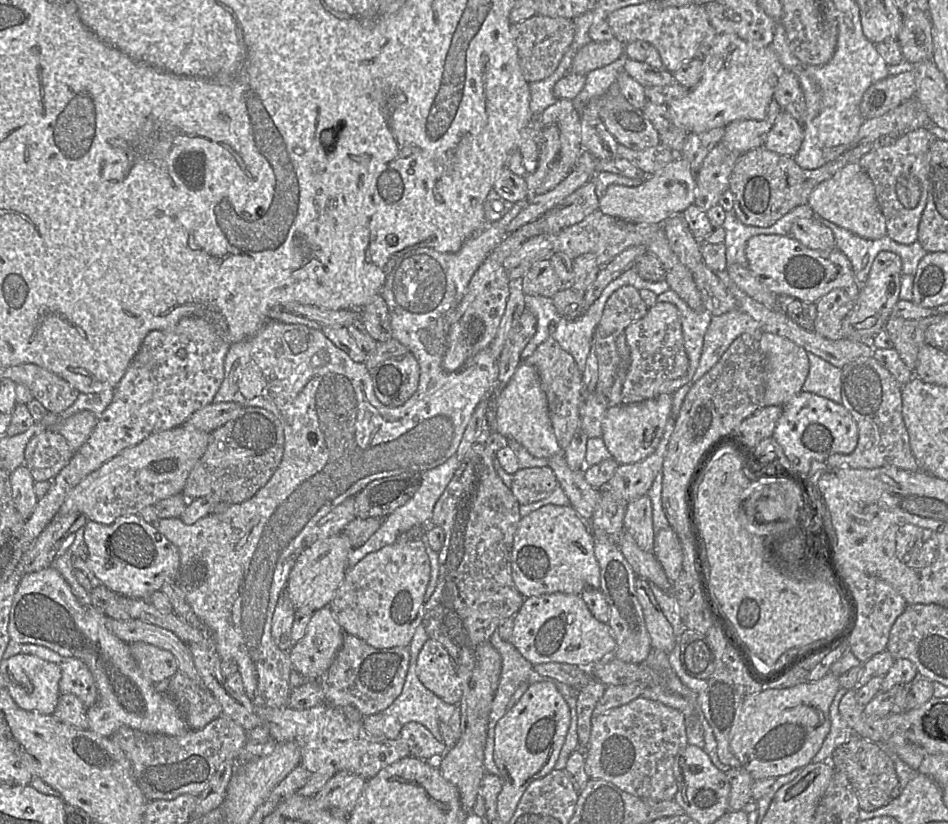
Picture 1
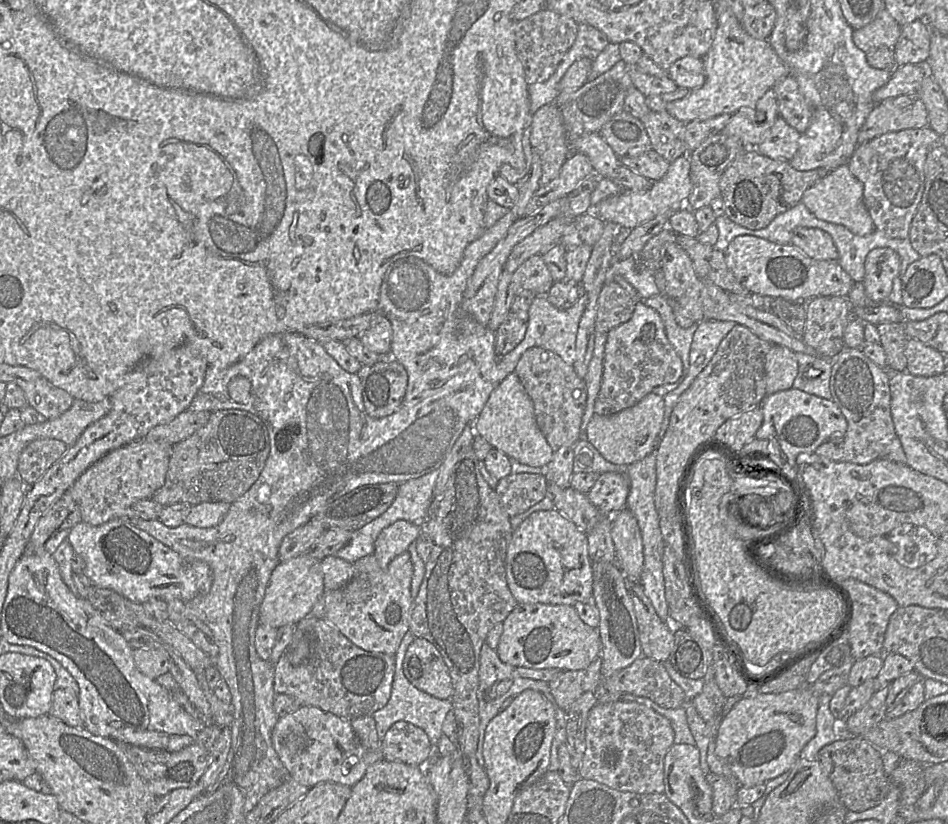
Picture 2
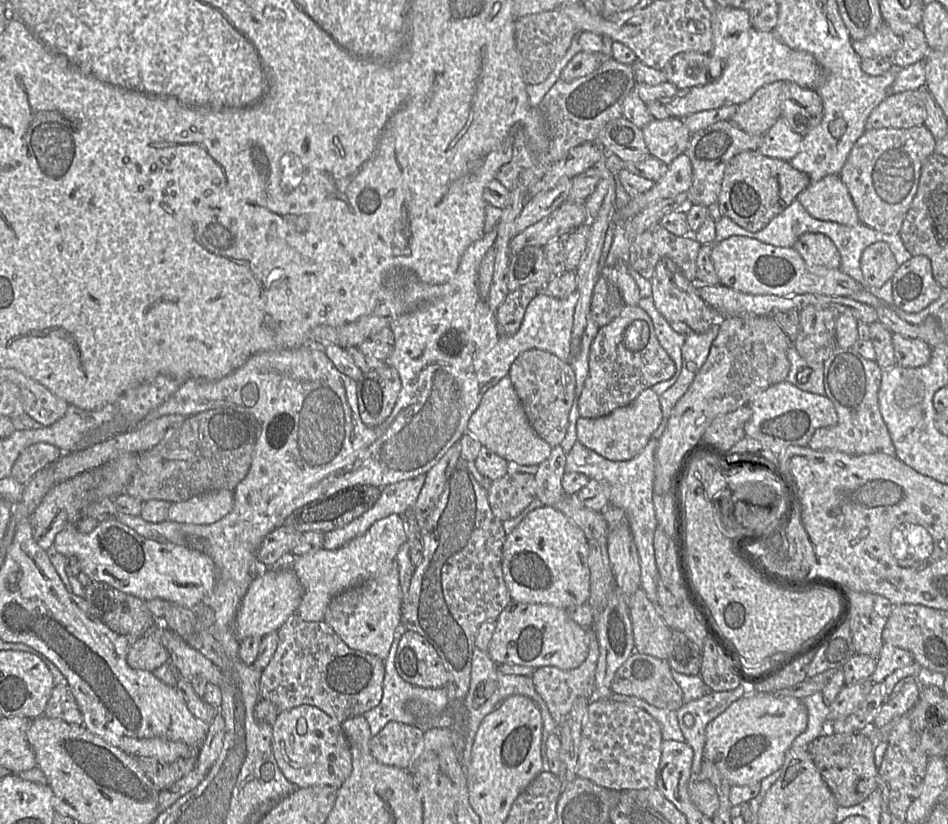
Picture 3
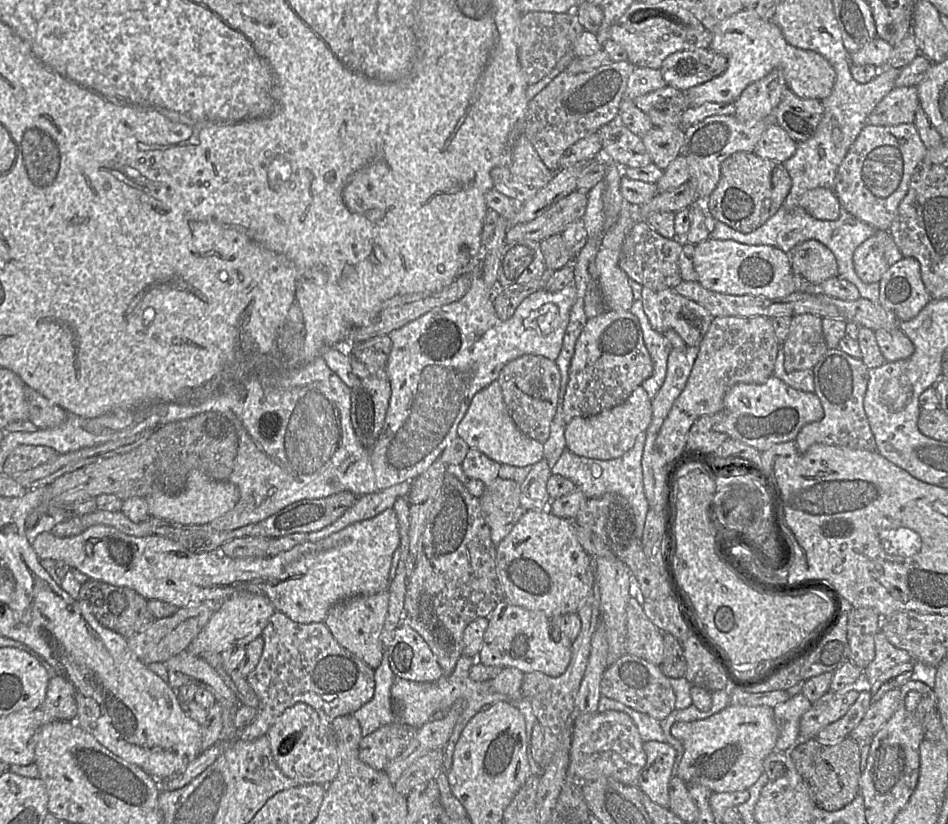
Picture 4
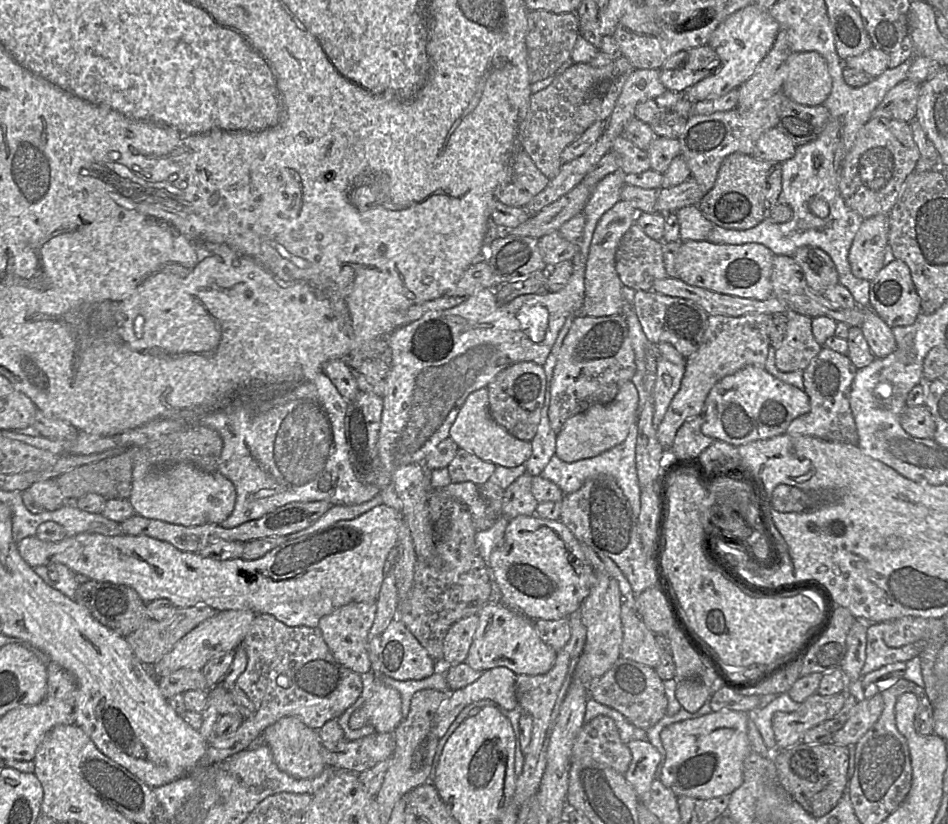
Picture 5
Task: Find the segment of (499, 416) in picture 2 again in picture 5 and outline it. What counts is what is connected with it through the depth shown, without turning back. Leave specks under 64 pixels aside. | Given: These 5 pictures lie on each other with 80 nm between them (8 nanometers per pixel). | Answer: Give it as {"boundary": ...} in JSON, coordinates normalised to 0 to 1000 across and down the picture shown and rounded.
{"boundary":[[[514,470],[500,475],[493,482],[475,519],[474,532],[482,539],[485,546],[500,551],[523,566],[544,567],[553,563],[561,551],[559,535],[540,529],[518,507]]]}

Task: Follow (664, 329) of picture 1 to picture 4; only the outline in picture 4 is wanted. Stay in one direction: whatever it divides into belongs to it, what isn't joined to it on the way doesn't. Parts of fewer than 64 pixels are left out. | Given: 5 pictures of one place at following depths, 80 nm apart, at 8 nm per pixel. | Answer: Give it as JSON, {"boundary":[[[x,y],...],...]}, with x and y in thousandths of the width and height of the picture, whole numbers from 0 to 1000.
{"boundary":[[[639,376],[620,386],[602,436],[599,464],[592,487],[596,513],[607,506],[626,505],[657,489],[689,454],[673,386],[662,377]]]}

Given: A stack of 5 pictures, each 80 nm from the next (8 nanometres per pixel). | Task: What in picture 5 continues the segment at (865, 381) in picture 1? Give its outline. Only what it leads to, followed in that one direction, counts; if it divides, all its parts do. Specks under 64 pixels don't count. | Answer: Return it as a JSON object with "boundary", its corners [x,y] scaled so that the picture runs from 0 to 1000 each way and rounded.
{"boundary":[[[868,421],[847,449],[847,475],[853,482],[854,498],[839,507],[829,525],[904,540],[905,525],[896,488],[897,472],[904,449],[893,431]]]}

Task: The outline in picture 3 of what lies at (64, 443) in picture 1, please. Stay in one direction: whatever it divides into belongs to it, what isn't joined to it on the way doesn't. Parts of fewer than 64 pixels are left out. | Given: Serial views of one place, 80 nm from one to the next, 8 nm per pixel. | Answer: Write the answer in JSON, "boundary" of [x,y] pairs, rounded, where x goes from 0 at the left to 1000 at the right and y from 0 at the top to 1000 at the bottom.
{"boundary":[[[40,536],[26,544],[14,563],[12,576],[28,587],[42,570],[61,558],[66,549],[59,541]]]}

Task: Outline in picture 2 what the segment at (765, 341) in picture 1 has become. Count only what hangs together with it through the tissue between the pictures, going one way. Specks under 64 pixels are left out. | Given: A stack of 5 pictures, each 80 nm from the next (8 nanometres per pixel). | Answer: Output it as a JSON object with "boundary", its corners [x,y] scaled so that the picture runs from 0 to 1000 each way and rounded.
{"boundary":[[[815,417],[807,434],[808,479],[835,471],[841,454],[839,427]]]}

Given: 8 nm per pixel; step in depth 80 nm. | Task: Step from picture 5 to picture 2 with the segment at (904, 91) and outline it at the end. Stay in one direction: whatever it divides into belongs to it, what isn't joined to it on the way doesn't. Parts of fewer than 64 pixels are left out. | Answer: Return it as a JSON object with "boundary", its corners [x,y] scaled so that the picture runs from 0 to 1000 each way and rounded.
{"boundary":[[[969,113],[937,119],[923,127],[905,165],[905,175],[937,160],[979,153],[979,137]]]}

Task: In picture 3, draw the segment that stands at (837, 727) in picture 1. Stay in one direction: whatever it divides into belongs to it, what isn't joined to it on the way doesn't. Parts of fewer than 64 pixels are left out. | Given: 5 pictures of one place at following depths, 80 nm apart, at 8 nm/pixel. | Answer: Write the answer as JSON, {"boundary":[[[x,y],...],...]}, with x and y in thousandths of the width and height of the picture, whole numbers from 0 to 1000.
{"boundary":[[[866,840],[851,845],[847,853],[852,863],[851,885],[836,899],[832,911],[851,911],[857,899],[873,888],[874,859]]]}

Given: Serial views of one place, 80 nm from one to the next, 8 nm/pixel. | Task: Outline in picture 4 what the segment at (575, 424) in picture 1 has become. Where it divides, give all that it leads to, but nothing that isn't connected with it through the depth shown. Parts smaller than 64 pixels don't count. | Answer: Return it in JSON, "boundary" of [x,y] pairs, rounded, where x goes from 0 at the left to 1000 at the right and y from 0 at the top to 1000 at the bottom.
{"boundary":[[[554,430],[537,439],[524,459],[536,501],[555,529],[574,538],[590,492],[592,453],[585,437],[571,431]]]}

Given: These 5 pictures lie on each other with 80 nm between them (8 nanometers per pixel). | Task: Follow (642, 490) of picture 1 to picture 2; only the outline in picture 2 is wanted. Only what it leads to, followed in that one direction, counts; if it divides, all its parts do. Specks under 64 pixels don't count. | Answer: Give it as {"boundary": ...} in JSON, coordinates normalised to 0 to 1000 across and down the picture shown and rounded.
{"boundary":[[[641,573],[632,576],[618,601],[636,624],[647,624],[659,617],[664,595],[665,585],[660,576]]]}

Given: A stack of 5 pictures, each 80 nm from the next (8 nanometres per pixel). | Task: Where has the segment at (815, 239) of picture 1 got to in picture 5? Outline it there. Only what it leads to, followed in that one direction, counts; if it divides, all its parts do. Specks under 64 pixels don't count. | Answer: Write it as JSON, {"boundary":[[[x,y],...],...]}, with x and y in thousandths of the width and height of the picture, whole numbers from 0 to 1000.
{"boundary":[[[845,299],[835,312],[846,326],[849,340],[858,353],[868,357],[872,350],[884,343],[883,325],[877,312],[866,301]]]}

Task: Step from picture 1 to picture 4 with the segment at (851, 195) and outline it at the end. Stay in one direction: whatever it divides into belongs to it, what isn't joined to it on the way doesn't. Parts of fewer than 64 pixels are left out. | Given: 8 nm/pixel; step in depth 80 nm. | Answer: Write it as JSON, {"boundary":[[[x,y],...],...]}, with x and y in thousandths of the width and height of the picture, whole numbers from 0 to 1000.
{"boundary":[[[862,227],[846,235],[843,248],[855,262],[866,267],[882,267],[887,257],[886,244],[879,229]]]}

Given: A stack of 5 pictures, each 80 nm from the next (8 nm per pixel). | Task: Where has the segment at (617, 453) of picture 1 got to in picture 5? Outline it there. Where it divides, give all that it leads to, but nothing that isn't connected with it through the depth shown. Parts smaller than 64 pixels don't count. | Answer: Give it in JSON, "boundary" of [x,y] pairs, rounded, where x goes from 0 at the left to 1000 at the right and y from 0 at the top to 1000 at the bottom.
{"boundary":[[[666,462],[657,465],[650,482],[643,489],[626,492],[616,500],[608,502],[596,511],[588,525],[585,553],[596,561],[605,561],[628,555],[654,539],[661,530],[665,518],[671,513],[673,489],[674,478],[670,467]]]}

